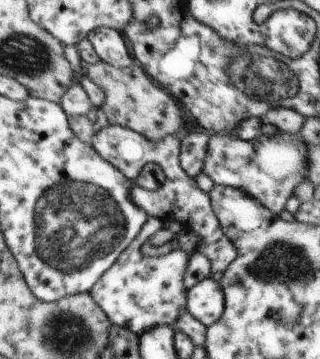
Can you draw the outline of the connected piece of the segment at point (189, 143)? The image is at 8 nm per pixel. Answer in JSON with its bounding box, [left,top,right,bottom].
[180,132,209,178]

